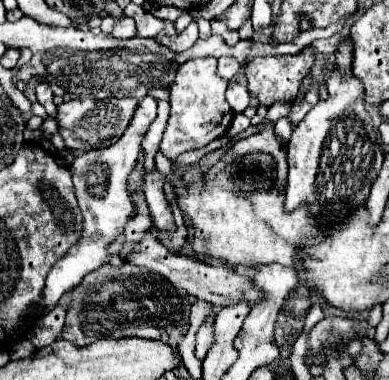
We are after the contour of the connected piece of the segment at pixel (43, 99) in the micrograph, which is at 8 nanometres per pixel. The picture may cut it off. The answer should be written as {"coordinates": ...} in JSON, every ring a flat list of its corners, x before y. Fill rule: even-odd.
{"coordinates":[[41,82,41,84,37,86,37,102,47,110,47,114,49,114,51,118,55,118,57,106,53,104,53,92,51,92,51,88,49,88,47,82]]}

